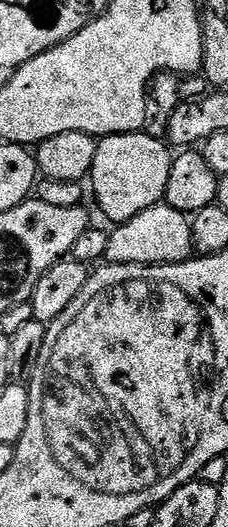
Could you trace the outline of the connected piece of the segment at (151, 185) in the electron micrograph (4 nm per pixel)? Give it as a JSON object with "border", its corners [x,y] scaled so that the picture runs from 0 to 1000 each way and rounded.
{"border":[[[618,247],[610,250],[557,250],[553,254],[518,254],[513,258],[465,258],[452,260],[425,271],[421,290],[412,292],[412,315],[395,328],[395,343],[404,342],[404,357],[395,349],[395,364],[421,370],[421,387],[439,393],[439,402],[461,410],[465,416],[491,417],[496,427],[548,425],[570,414],[588,414],[605,406],[623,406],[623,398],[658,398],[680,391],[680,387],[706,385],[719,380],[719,370],[728,368],[728,345],[746,345],[746,315],[754,313],[763,296],[759,290],[737,290],[746,287],[741,275],[724,271],[715,264],[702,266],[684,258],[645,258],[645,249]]]}

